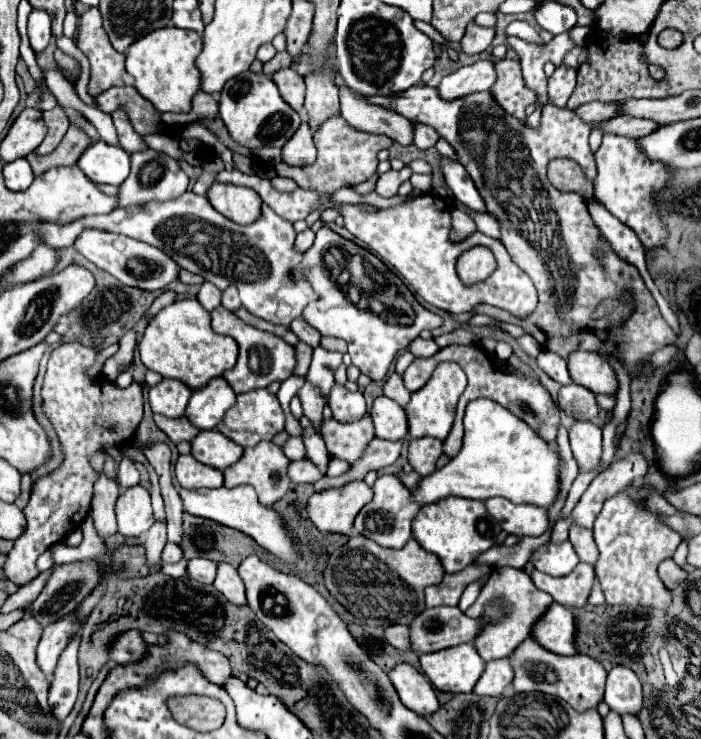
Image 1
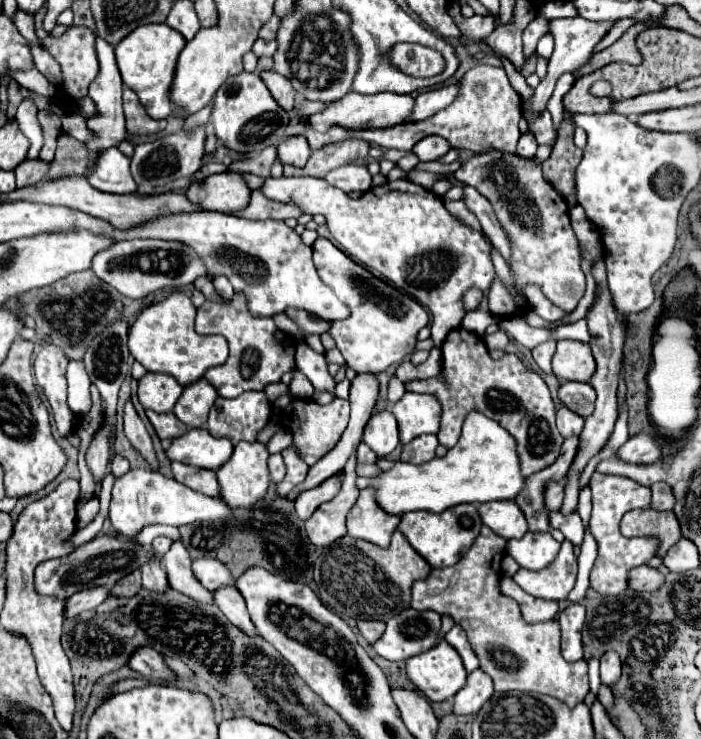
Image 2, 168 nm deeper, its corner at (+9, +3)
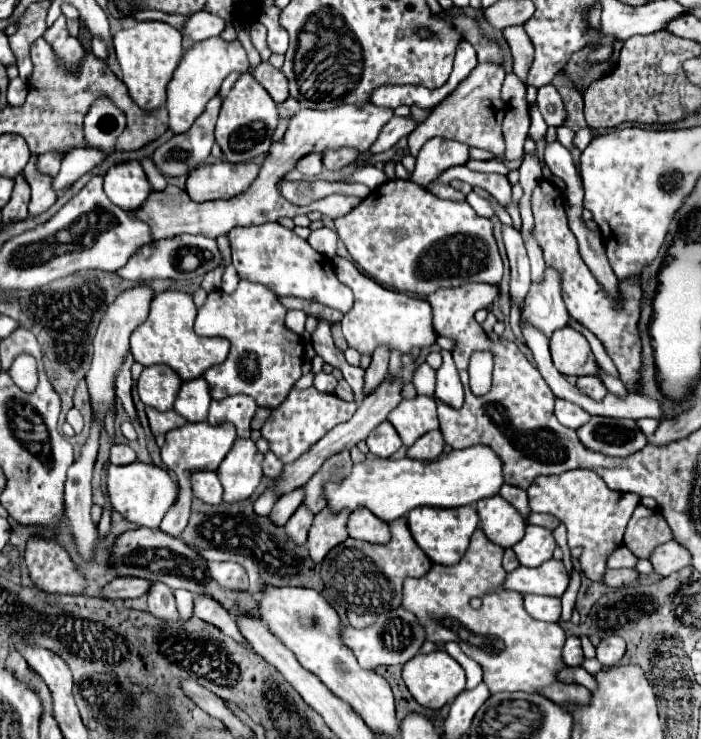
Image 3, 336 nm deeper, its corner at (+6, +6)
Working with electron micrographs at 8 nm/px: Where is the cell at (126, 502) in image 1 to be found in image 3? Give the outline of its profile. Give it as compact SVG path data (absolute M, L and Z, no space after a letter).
M130 463L130 465L110 465L108 467L108 495L112 501L112 507L130 523L138 527L158 529L160 521L168 513L168 509L178 501L180 487L178 483L168 475L166 469L148 465L148 463Z

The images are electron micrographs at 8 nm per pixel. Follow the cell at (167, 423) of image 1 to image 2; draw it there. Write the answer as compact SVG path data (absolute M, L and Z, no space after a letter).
M147 410L147 418L153 424L153 428L155 428L155 432L157 432L157 436L161 440L165 440L165 438L177 438L179 434L187 432L187 426L183 422L179 422L179 418L175 418L173 412L157 414L153 410Z

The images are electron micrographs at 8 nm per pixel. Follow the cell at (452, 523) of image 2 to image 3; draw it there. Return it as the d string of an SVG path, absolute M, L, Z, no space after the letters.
M418 507L408 515L408 527L412 531L418 547L430 557L432 563L454 565L466 553L468 541L478 527L478 513L474 507L456 507L456 509L436 509L436 507Z

